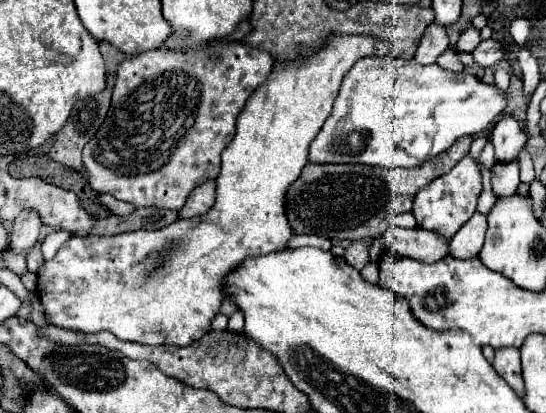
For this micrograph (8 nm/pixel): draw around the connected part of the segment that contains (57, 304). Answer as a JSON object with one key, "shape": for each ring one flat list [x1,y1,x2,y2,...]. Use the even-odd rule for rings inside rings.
{"shape":[[332,35,312,57,306,57,304,61,280,61,274,63,268,79,258,85,252,93,252,97,248,97,242,113,238,115,238,129,236,129,236,137,232,139,232,143,226,147,226,151,222,153,222,171,216,179,216,205,204,215,204,217,192,217,192,219,182,219,176,221,164,229,158,231,134,231,134,233,124,233,124,235,112,235,112,237,72,237,70,241,66,241,60,251,56,253,54,259,46,261,40,269,38,269,38,295,40,295,40,303,44,309,44,317,50,325,62,327,62,329,70,329,70,331,80,331,80,333,98,333,98,331,110,331,116,333,118,339,124,341,134,341,140,345,190,345,194,341,198,341,204,333,210,331,210,321,218,315,220,303,226,299,224,293,224,285,222,285,222,277,228,275,232,269,236,269,246,257,256,257,256,255,264,255,264,253,272,253,272,251,282,251,288,247,288,239,292,235,292,229,288,225,286,213,284,213,284,195,286,189,292,181,296,181,296,177,300,175,302,167,308,163,308,147,312,143,312,139,316,137,316,133,320,131,320,127,324,125,326,117,332,111,334,99,338,95,342,77,346,75,346,71,362,57,382,57,382,55,392,55,392,43,390,41,376,41,374,37,364,37,364,35]]}

